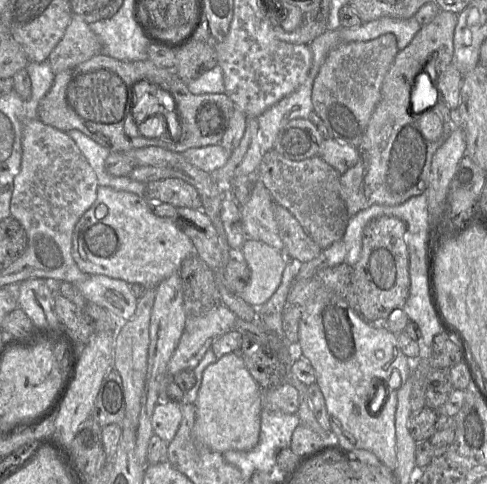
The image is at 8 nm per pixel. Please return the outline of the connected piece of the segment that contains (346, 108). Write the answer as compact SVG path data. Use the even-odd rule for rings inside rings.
M392 33L366 42L344 43L329 51L314 79L311 101L330 137L358 148L380 100L384 77L398 52Z

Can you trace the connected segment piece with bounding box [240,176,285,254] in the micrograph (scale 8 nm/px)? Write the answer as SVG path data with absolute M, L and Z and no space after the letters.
M255 176L249 200L240 205L240 217L246 240L258 240L285 254L274 217L275 201L263 182Z

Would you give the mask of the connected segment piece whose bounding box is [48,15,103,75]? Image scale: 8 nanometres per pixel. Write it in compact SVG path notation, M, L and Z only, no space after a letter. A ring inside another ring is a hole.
M73 15L64 36L51 52L48 62L56 75L102 54L102 48L100 38L90 29L90 25L80 16Z

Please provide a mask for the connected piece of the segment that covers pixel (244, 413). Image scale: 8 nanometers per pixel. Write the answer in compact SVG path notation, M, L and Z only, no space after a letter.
M238 352L227 354L210 364L203 373L202 384L194 404L194 441L220 453L228 450L248 451L254 448L260 435L263 392Z

